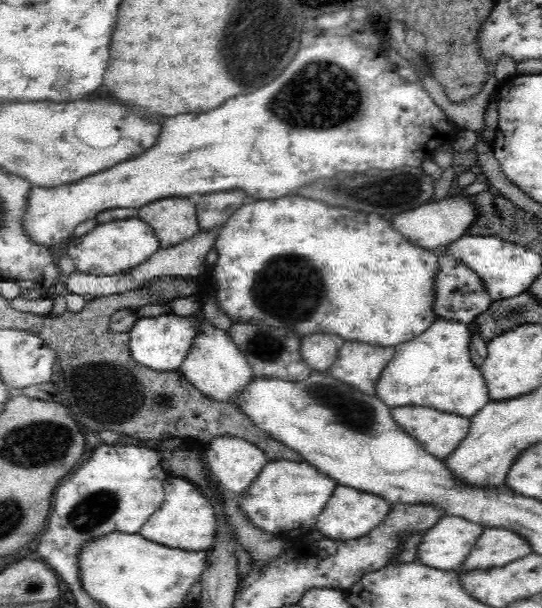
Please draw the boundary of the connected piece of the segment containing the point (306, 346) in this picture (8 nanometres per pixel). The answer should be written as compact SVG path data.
M315 333L309 337L301 337L301 357L315 371L327 371L337 361L339 351L345 343L347 341L343 337L331 333Z

